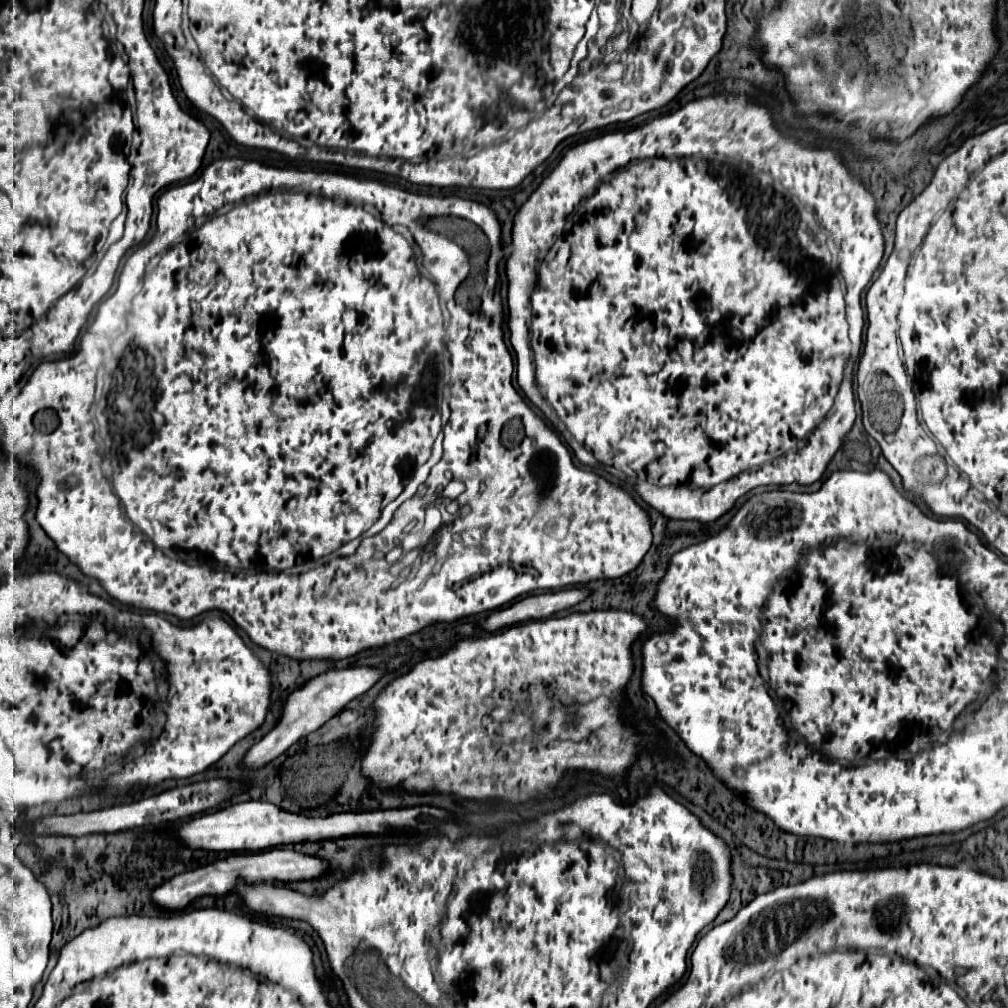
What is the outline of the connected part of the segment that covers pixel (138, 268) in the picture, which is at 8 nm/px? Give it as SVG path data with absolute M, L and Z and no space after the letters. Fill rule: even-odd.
M219 158L219 160L211 162L211 164L201 172L201 176L199 176L197 180L191 180L191 182L187 182L187 184L181 184L181 186L175 186L175 188L169 188L169 190L165 190L165 192L159 196L159 200L157 200L157 232L155 232L155 236L153 236L149 242L140 246L140 248L135 249L133 254L134 255L130 255L125 260L124 264L122 264L123 258L121 258L121 262L117 264L115 278L113 278L113 284L111 284L109 292L107 292L107 294L105 294L105 296L93 306L93 310L91 310L89 316L87 316L87 322L81 326L81 330L79 330L79 334L81 334L79 350L77 339L76 350L73 353L65 354L55 360L47 362L45 360L33 370L33 374L31 374L29 380L27 380L27 384L21 388L19 396L15 398L15 412L17 412L17 418L15 418L13 428L11 428L11 430L7 432L7 436L5 436L5 446L9 448L9 452L21 456L21 460L25 460L25 462L29 462L31 466L35 466L35 470L41 474L41 482L39 482L39 488L37 488L37 496L39 496L37 522L39 522L41 528L47 532L47 536L55 542L57 550L63 552L63 554L69 558L69 562L73 562L73 564L75 564L85 576L91 576L91 578L99 580L99 584L103 586L103 590L105 590L113 600L117 600L117 602L121 602L121 604L127 604L127 606L133 606L133 608L139 608L139 610L151 610L151 612L159 612L159 614L171 614L171 616L177 616L179 620L191 620L191 618L195 618L195 616L199 616L199 614L203 614L203 612L209 612L209 610L221 610L223 614L227 614L227 616L229 616L229 618L231 618L231 620L233 620L233 622L235 622L235 624L237 624L237 626L249 636L249 640L251 640L253 644L257 644L257 646L261 646L261 648L265 648L265 650L269 650L269 652L275 652L275 654L281 654L281 656L287 656L287 658L295 658L295 660L343 660L343 658L355 656L357 652L363 652L363 650L367 650L367 648L379 648L379 646L385 646L385 644L389 644L389 642L395 642L395 640L407 638L407 636L411 636L411 634L417 634L419 630L423 630L423 628L427 628L427 626L431 626L431 624L435 624L435 622L453 622L453 620L459 620L459 618L465 618L465 616L471 616L471 614L479 614L479 612L487 612L487 610L501 608L503 604L509 604L509 602L515 600L517 596L527 594L527 592L531 592L531 590L555 590L555 588L565 588L565 586L587 584L587 582L591 582L591 580L599 580L599 578L605 578L605 580L607 580L607 578L619 578L619 576L625 576L627 572L635 570L635 568L641 564L643 556L645 556L647 550L651 548L653 534L651 534L651 518L649 518L649 514L647 514L647 512L645 512L645 510L633 500L633 496L631 496L625 488L621 488L621 486L617 486L617 484L611 484L609 480L597 476L595 472L575 468L575 464L573 464L573 460L571 460L571 454L569 454L569 448L567 448L567 446L559 440L559 436L557 436L557 434L555 434L555 432L553 432L553 430L551 430L551 428L549 428L549 426L547 426L547 424L545 424L545 422L533 412L533 408L521 398L521 394L519 394L519 392L513 388L513 384L511 384L511 376L513 376L513 360L511 360L511 354L509 354L509 350L507 350L507 346L505 346L505 332L503 332L503 300L501 300L501 294L499 294L498 291L499 288L495 288L495 286L497 286L497 278L499 278L499 262L501 262L501 258L503 258L503 250L501 250L501 224L499 224L499 220L497 220L497 214L495 214L489 206L485 206L485 204L481 204L481 202L475 202L475 200L465 200L465 198L461 198L455 194L443 196L443 198L441 198L440 195L436 194L419 194L398 187L389 187L388 185L374 180L358 179L344 174L311 170L303 171L294 168L271 168L271 166L259 164L259 162L255 162L255 160L243 160L243 158ZM375 187L378 196L364 195L374 193L370 191L364 192L364 189ZM225 202L227 202L227 204L241 202L241 204L235 204L235 206L233 206L229 212L225 212L225 214L215 214L217 208L227 206ZM437 216L457 216L457 218L471 220L473 224L477 224L477 226L487 234L487 238L489 238L489 246L491 246L491 256L489 256L489 262L487 262L487 290L485 290L485 284L481 284L481 280L465 280L465 278L467 278L467 272L469 272L469 258L467 258L467 252L465 252L463 248L459 248L455 242L451 242L449 238L445 238L443 234L439 234L439 232L427 228L425 220L429 220L429 218L437 218ZM383 218L385 218L385 220L391 220L393 224L405 224L405 226L411 230L411 234L413 234L417 246L421 248L425 260L416 261L417 266L415 266L415 250L413 250L413 244L407 242L407 238L405 238L403 234L395 232L393 226L385 224ZM179 240L181 240L183 244L187 244L187 252L189 252L189 254L187 254L187 256L177 256L175 260L171 260L171 256L164 256L167 253L167 249L169 249L172 244L175 246ZM437 282L447 282L448 285L450 285L451 282L457 282L457 284L453 284L451 287L446 287L453 290L453 292L447 292L447 294L445 294L445 288L437 288ZM493 288L494 292L498 295L485 296L487 292L493 292ZM450 312L451 322L449 322L447 350L449 350L449 354L451 354L451 402L449 402L449 406L451 406L451 418L449 418L447 426L443 428L443 432L445 432L445 440L443 440L444 435L441 431L433 443L433 438L425 438L425 436L431 436L431 428L427 426L427 424L429 424L429 418L427 418L427 416L429 416L429 408L427 408L427 392L431 392L431 390L427 390L427 388L435 388L435 384L437 384L437 364L441 362L441 356L439 356L439 354L446 350L445 334L442 329L445 328L444 324L447 323L445 321L450 320ZM124 352L125 362L121 362L120 364L120 358ZM381 386L389 386L385 394L381 394L381 390L383 390ZM121 390L127 390L127 392L131 394L131 400L133 400L133 404L131 404L131 406L133 406L133 410L131 410L131 416L133 416L133 418L131 418L131 420L121 420L121 414L123 414L123 408L121 408ZM110 391L111 398L109 398L109 404L113 404L113 416L115 416L115 420L109 422L109 434L111 434L111 438L113 438L113 444L111 444L111 446L113 446L113 456L108 457L110 456L110 453L101 453L99 452L99 448L97 448L95 439L93 439L94 429L92 421L98 413L103 412L106 409L104 407L107 406L107 397ZM511 418L521 418L521 420L523 420L523 426L525 426L525 438L521 440L521 444L519 444L517 448L505 448L503 442L501 442L501 430L503 430L503 424L505 424L507 420L511 420ZM442 455L443 462L449 464L449 470L451 470L453 478L455 478L455 480L461 480L461 482L467 486L467 490L457 498L459 512L461 512L460 523L458 525L450 526L448 530L438 538L436 546L437 550L435 550L436 558L423 558L423 560L417 560L415 566L409 570L409 574L405 574L403 578L393 578L391 572L389 572L389 564L385 562L385 558L373 558L369 552L365 554L365 550L355 551L363 538L376 535L388 525L400 505L414 496L418 487L427 480L431 469L440 461ZM139 530L141 530L141 532L143 532L143 534L145 534L145 536L147 536L147 538L149 538L159 550L175 550L177 558L169 558L169 556L165 556L163 552L157 552L157 548L155 548L149 540L145 540L145 536L143 536ZM329 554L336 557L339 556L339 558L331 558L329 562L325 562L325 564L321 564L321 566L317 566L317 568L313 568L313 570L307 570L307 572L303 572L303 574L297 574L297 576L291 574L291 572L287 572L287 570L291 570L291 568L295 566L295 562L297 562L299 558L305 558L305 556L309 556L309 558L323 558L323 556L329 556ZM152 556L157 556L157 566L148 566L148 560Z

